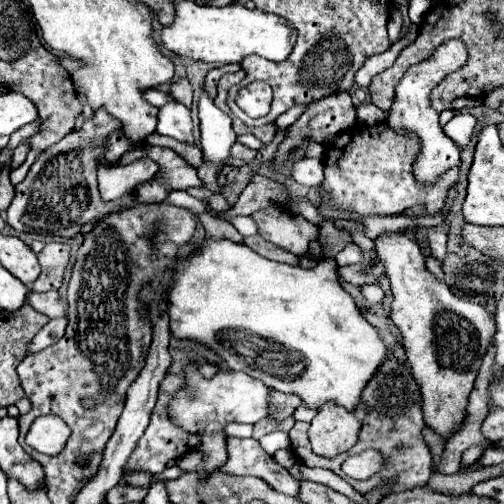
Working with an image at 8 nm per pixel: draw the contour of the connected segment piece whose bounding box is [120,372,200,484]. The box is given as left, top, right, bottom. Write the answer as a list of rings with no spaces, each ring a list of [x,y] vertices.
[[[166,372],[164,380],[160,382],[160,388],[158,388],[158,400],[156,400],[156,406],[152,410],[152,418],[150,418],[150,424],[146,428],[146,432],[142,434],[142,438],[138,440],[136,448],[132,450],[130,458],[126,460],[124,464],[124,476],[120,480],[120,484],[128,484],[126,482],[126,476],[134,474],[134,472],[148,472],[148,474],[158,474],[166,468],[166,462],[168,460],[176,460],[188,452],[192,452],[196,448],[196,444],[200,442],[200,436],[198,434],[192,434],[188,430],[184,430],[182,426],[178,426],[170,416],[168,416],[168,404],[172,402],[172,396],[184,388],[184,378],[182,376],[176,376],[172,372]]]

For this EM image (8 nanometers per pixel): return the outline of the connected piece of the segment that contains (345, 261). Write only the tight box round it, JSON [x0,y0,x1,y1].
[335,243,363,267]

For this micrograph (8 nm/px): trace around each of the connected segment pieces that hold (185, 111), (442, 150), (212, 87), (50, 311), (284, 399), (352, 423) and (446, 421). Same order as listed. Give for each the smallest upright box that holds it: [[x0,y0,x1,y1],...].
[[158,100,194,142],[386,40,468,186],[206,64,240,98],[28,290,64,318],[270,392,302,418],[308,402,360,458],[374,232,496,438]]

